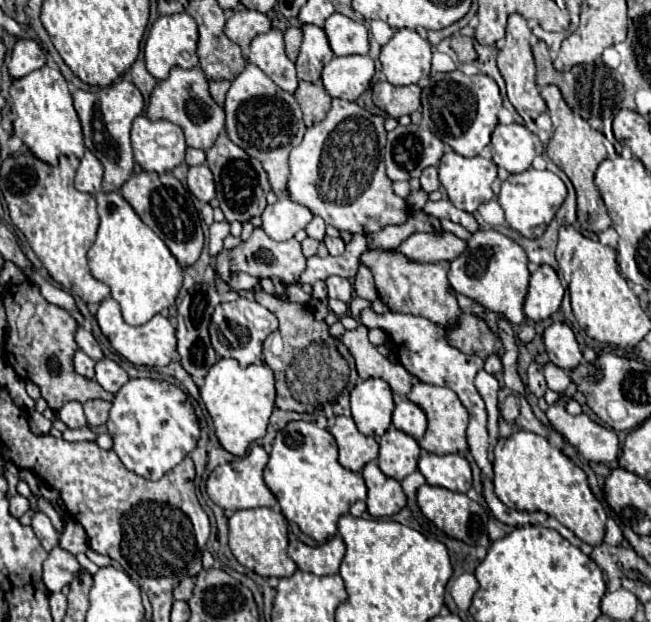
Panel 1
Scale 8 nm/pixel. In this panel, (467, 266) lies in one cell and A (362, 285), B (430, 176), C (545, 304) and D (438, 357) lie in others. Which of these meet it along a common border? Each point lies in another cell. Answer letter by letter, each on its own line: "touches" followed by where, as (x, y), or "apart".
A: apart
B: apart
C: touches (524, 298)
D: apart

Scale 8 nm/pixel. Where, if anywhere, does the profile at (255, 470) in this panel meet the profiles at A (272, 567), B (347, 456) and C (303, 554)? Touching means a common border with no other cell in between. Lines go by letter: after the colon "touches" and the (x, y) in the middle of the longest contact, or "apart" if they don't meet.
A: touches (256, 507)
B: apart
C: apart

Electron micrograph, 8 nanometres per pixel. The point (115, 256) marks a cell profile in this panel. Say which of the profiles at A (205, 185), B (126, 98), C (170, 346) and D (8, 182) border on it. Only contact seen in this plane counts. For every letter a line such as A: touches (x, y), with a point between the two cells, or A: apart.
A: apart
B: touches (110, 192)
C: touches (124, 319)
D: touches (92, 245)

